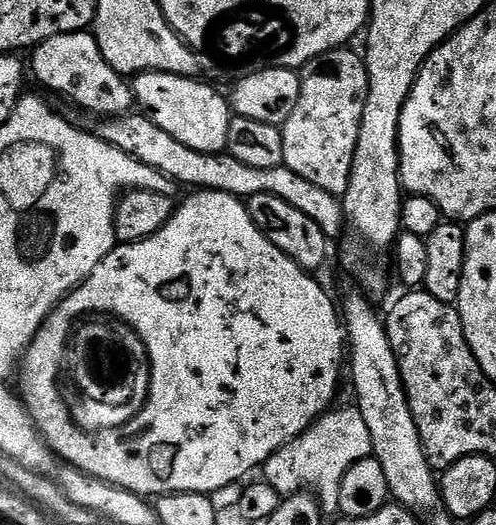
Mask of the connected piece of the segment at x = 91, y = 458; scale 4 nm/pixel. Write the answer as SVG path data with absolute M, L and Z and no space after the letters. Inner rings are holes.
M199 190L190 193L190 198L186 200L185 203L178 205L173 211L171 220L167 220L167 224L162 228L158 234L151 236L150 238L144 238L139 240L135 244L118 244L114 246L113 251L107 255L107 257L100 262L95 268L95 272L91 272L85 277L84 282L81 285L76 286L65 299L60 302L55 309L49 314L49 319L43 323L39 328L39 332L35 337L33 337L33 343L30 344L28 351L20 363L19 375L21 374L21 386L19 385L19 394L23 399L25 406L29 410L29 415L33 417L34 424L37 425L37 430L40 432L41 437L44 438L45 443L53 449L53 453L57 455L58 459L64 465L74 466L77 470L82 470L87 476L92 478L98 478L103 480L107 484L112 486L118 486L123 488L127 492L132 494L139 494L142 496L160 496L162 494L182 494L183 492L195 492L196 494L207 494L210 496L216 495L216 490L225 490L228 488L232 482L237 482L240 478L248 479L253 469L264 467L264 464L269 457L275 452L279 452L279 448L283 448L287 443L294 442L295 439L300 436L307 427L316 420L316 418L321 417L322 414L326 413L334 405L333 401L337 398L337 385L341 382L341 370L343 374L343 351L347 346L347 339L345 336L345 328L343 325L343 319L339 313L338 303L316 282L314 275L310 271L303 269L298 262L291 260L291 256L287 256L279 248L275 248L275 244L271 244L271 240L267 240L267 236L263 231L261 231L255 224L255 220L249 214L248 205L242 199L231 196L227 192L215 192L214 190ZM86 316L112 316L114 319L120 320L127 323L132 330L143 340L145 345L145 350L149 354L149 368L147 371L147 397L145 398L143 405L134 413L133 418L129 422L124 422L122 426L111 426L108 428L101 428L96 431L96 433L90 432L86 427L82 426L78 419L73 417L73 412L70 403L65 403L61 399L61 386L57 381L63 378L63 367L67 362L67 355L69 352L69 347L71 345L71 339L75 334L75 327L84 319Z

